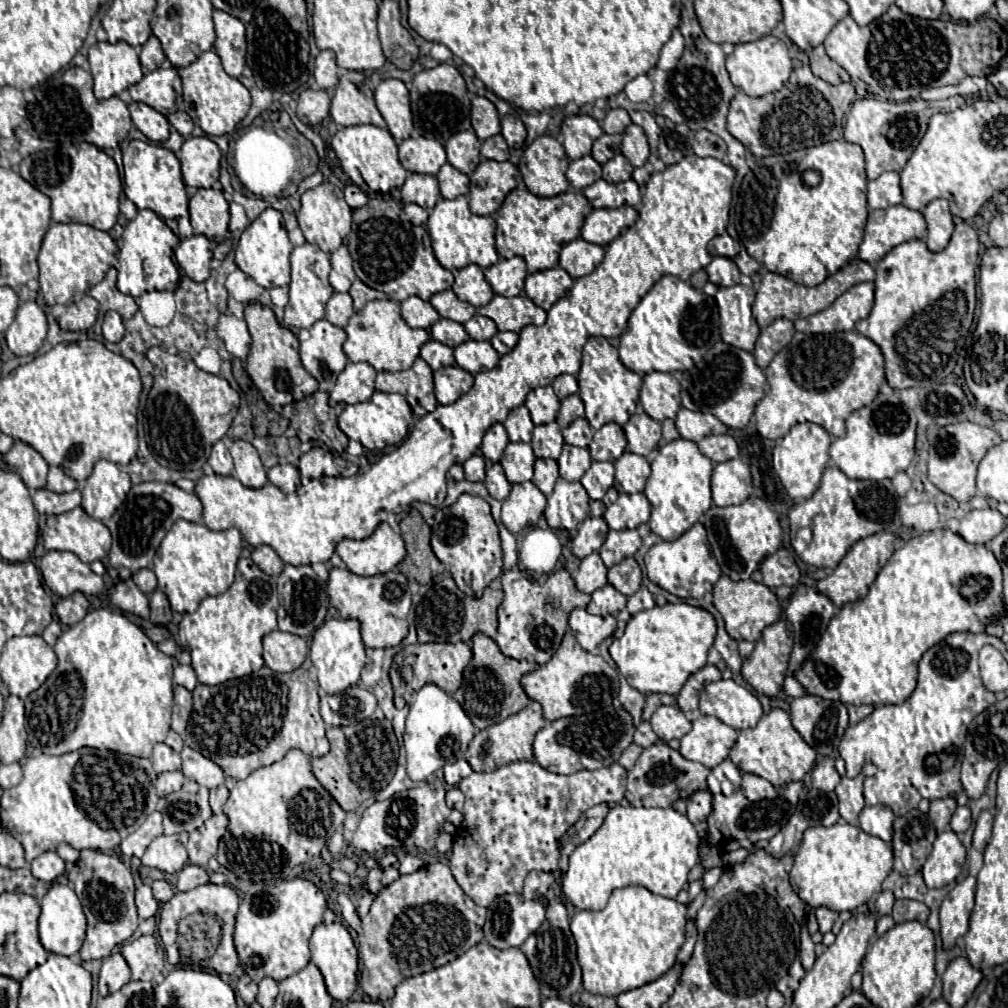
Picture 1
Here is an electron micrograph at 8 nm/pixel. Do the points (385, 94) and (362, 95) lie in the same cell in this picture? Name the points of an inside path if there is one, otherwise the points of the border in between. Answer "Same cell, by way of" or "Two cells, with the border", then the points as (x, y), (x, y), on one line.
Two cells, with the border (374, 87), (373, 92), (375, 97), (375, 104), (378, 108), (378, 111), (380, 111), (380, 113), (382, 114), (384, 121), (386, 121), (387, 128)

